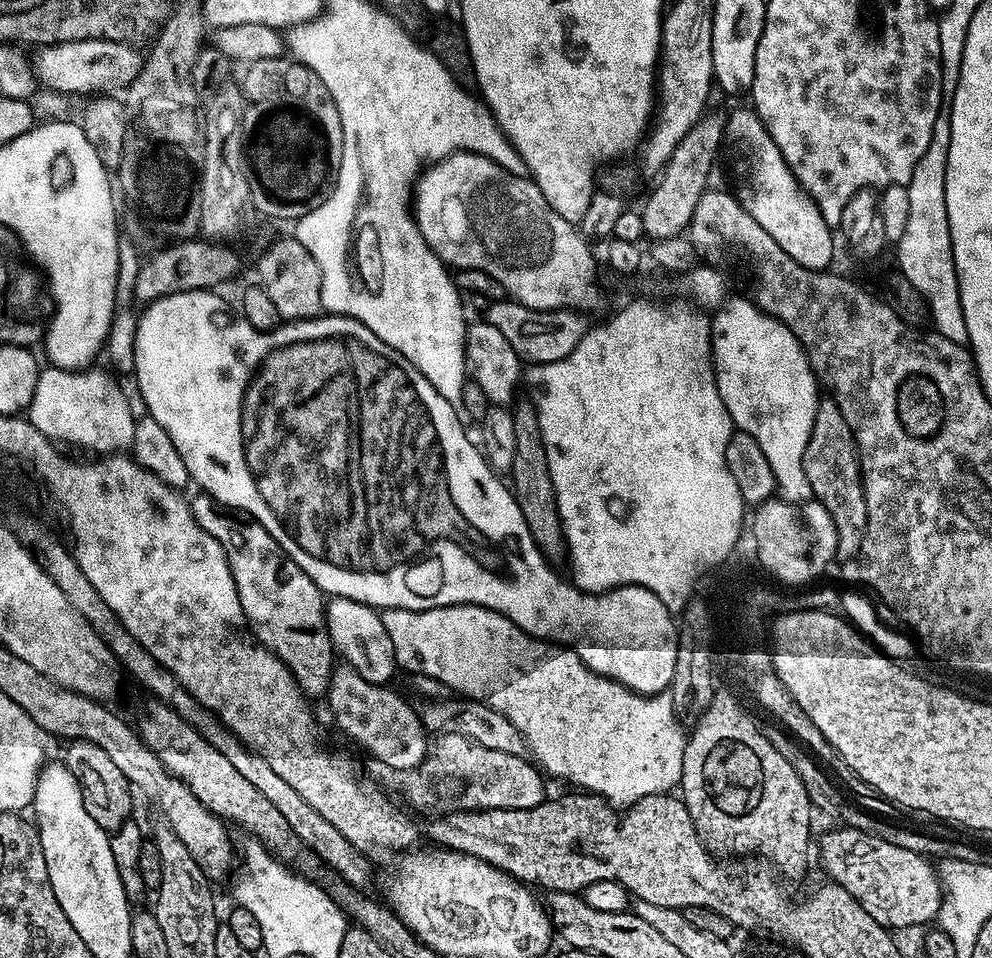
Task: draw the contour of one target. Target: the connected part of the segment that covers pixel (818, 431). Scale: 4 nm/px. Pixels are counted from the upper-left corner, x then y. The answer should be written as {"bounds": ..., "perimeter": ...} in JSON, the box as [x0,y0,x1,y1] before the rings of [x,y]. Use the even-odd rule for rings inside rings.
{"bounds":[802,398,868,562],"perimeter":[[[831,398],[821,399],[817,403],[814,426],[806,442],[802,466],[806,470],[815,503],[826,506],[830,518],[834,518],[834,530],[838,534],[835,559],[843,562],[855,560],[868,529],[860,457],[856,455],[856,433],[850,430],[846,418],[842,418],[842,410]]]}

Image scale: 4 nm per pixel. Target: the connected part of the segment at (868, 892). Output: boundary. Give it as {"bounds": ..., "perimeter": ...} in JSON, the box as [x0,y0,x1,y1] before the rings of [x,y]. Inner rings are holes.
{"bounds":[824,826,942,928],"perimeter":[[[843,826],[833,827],[833,832],[824,836],[824,868],[828,871],[827,879],[831,883],[842,886],[859,902],[862,910],[874,918],[883,928],[916,928],[927,920],[935,921],[940,914],[942,899],[942,880],[934,867],[933,861],[920,856],[913,850],[890,845],[874,834],[863,833],[862,830]]]}

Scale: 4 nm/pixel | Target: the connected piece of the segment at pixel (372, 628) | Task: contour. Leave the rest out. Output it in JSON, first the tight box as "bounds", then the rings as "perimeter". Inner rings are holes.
{"bounds":[326,596,398,685],"perimeter":[[[333,596],[327,601],[326,615],[328,633],[332,639],[335,655],[343,663],[358,670],[358,674],[362,674],[366,682],[387,685],[388,679],[398,672],[398,665],[394,646],[390,642],[390,634],[386,634],[386,626],[380,621],[380,612],[368,604],[354,602],[350,598]]]}

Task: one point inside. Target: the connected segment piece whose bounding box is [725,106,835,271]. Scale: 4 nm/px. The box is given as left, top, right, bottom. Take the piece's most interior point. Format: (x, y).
(771, 193)

